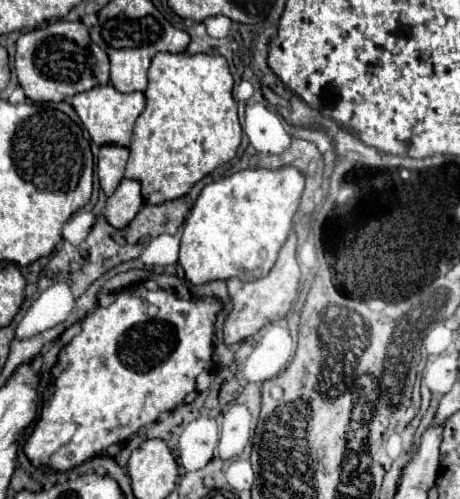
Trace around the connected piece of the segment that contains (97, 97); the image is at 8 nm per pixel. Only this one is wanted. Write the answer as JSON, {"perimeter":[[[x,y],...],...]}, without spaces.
{"perimeter":[[[99,85],[99,87],[93,87],[91,91],[71,97],[69,103],[73,105],[77,115],[81,117],[83,127],[89,131],[91,139],[99,147],[103,145],[127,147],[131,139],[133,123],[145,109],[145,95],[143,93],[119,93],[113,85]]]}

